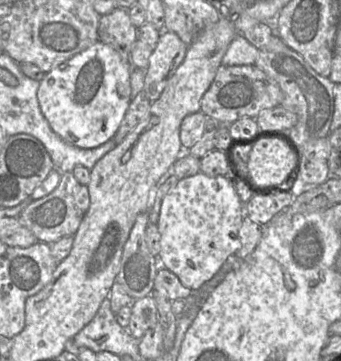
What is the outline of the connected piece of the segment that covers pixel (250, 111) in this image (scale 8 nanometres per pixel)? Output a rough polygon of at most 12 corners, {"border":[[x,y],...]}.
{"border":[[220,65],[201,112],[230,125],[279,106],[253,65]]}

